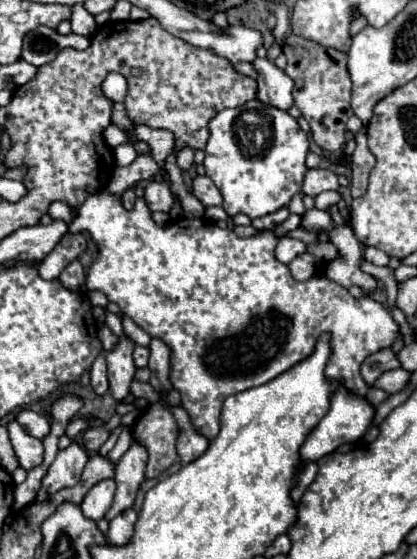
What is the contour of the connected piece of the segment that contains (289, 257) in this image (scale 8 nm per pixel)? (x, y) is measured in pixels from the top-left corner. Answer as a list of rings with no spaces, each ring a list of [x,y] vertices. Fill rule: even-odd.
[[[283,237],[275,249],[275,255],[281,263],[289,263],[293,261],[297,255],[303,255],[307,251],[307,245],[299,239],[293,239],[293,237]]]

